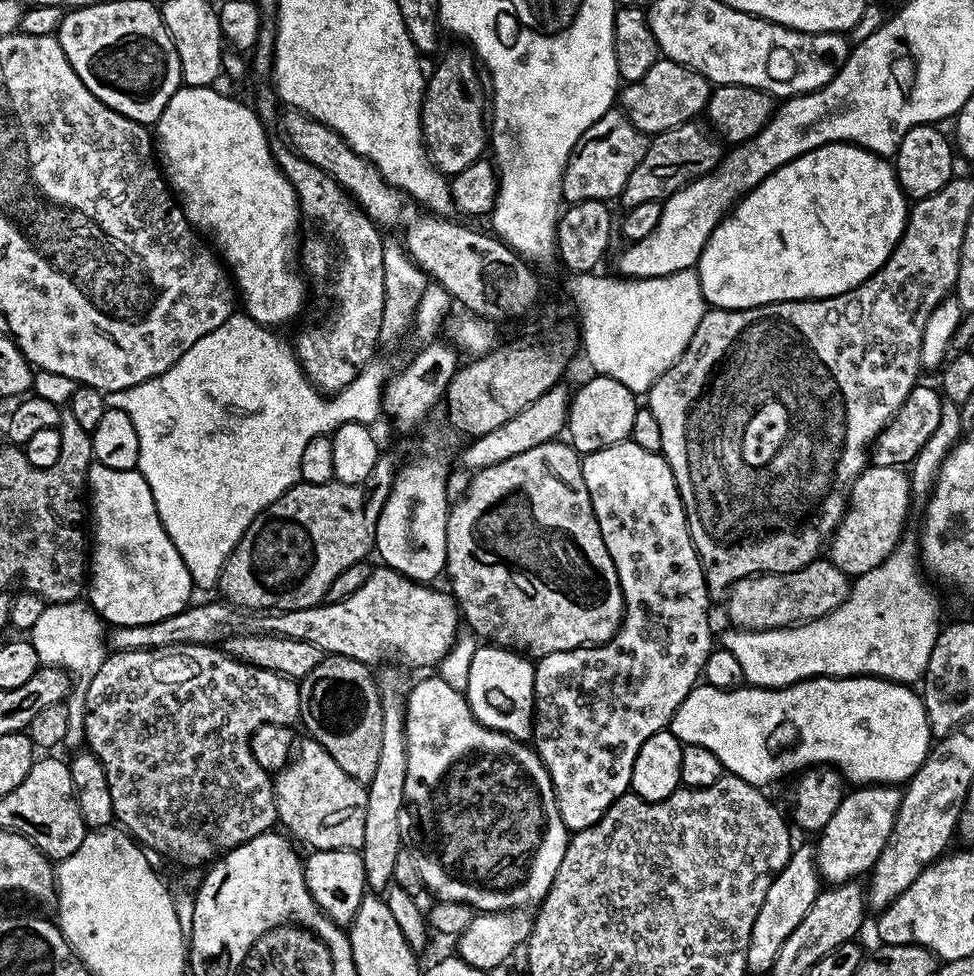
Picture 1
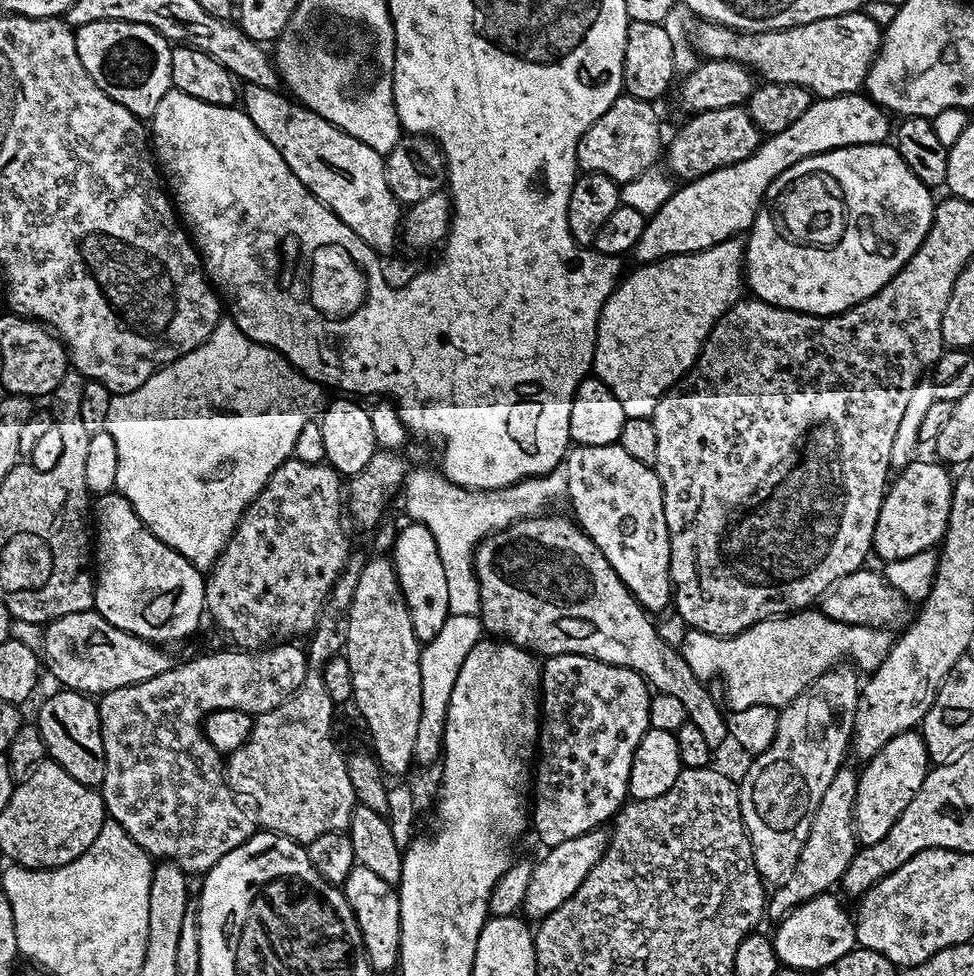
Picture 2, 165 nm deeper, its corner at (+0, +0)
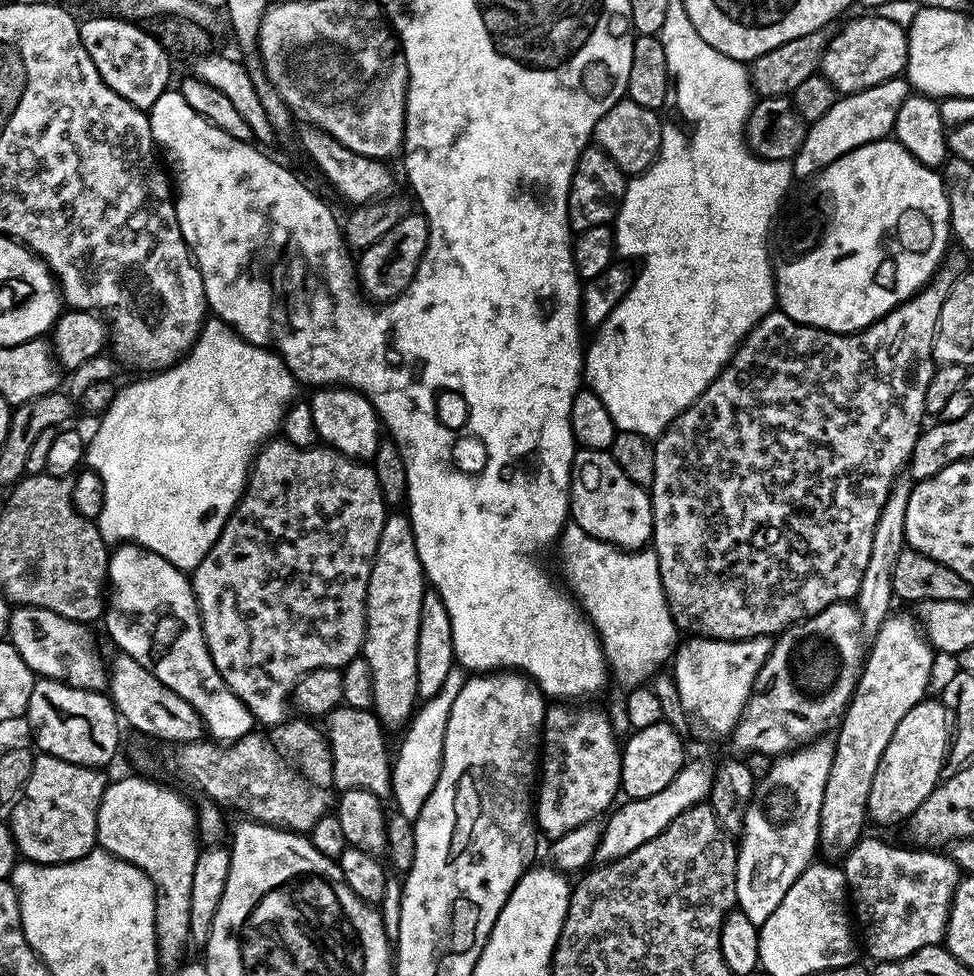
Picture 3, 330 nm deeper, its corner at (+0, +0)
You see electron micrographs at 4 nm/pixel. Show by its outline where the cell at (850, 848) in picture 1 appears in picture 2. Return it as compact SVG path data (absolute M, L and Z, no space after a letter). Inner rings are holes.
M913 730L890 738L890 742L886 742L886 746L882 746L882 750L874 754L874 758L867 761L863 768L856 781L856 819L854 821L861 845L873 844L886 838L890 826L898 822L902 810L910 806L910 798L914 798L914 794L922 786L930 770L923 735Z

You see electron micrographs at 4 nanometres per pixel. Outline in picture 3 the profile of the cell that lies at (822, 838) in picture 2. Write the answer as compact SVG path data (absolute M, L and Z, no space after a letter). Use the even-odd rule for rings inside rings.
M889 615L876 635L871 637L870 647L866 652L866 659L861 667L860 676L856 679L856 691L848 707L844 709L843 716L838 721L834 743L836 753L830 766L830 774L826 778L826 790L822 794L822 810L820 811L820 842L821 853L825 852L827 859L832 862L839 861L847 856L848 851L856 845L865 835L864 820L869 819L868 795L870 786L874 783L874 770L878 770L878 762L882 758L886 746L890 746L890 738L894 738L894 730L906 714L919 700L925 699L928 683L932 680L932 656L934 649L924 635L924 629L918 623L917 617Z

